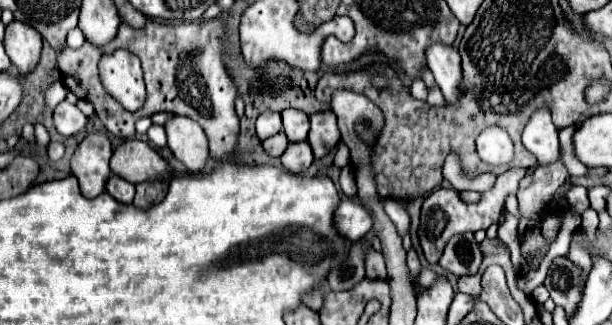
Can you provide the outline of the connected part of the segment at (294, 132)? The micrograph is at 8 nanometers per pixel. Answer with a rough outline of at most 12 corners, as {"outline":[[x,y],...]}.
{"outline":[[302,110],[282,112],[284,132],[290,142],[308,136],[308,114]]}

